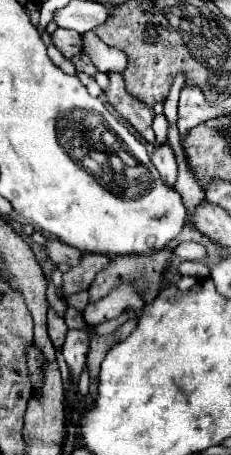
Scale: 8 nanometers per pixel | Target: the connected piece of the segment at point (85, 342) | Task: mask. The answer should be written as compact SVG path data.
M69 330L67 332L65 344L63 344L63 356L71 368L73 380L77 380L77 376L83 370L83 364L87 362L87 348L89 348L89 336L85 330Z

